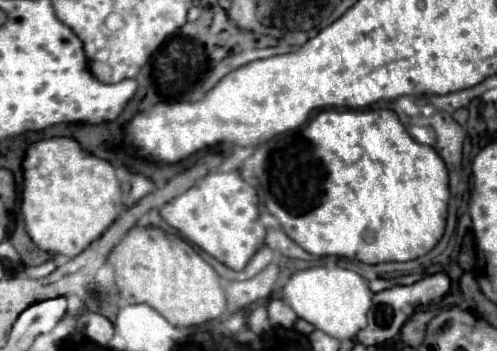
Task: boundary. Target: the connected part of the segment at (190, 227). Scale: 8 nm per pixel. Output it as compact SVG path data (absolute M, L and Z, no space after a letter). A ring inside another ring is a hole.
M215 172L191 188L191 196L177 196L161 208L163 220L181 232L181 236L199 246L221 264L243 270L251 256L265 246L265 228L259 222L257 190L237 172Z

